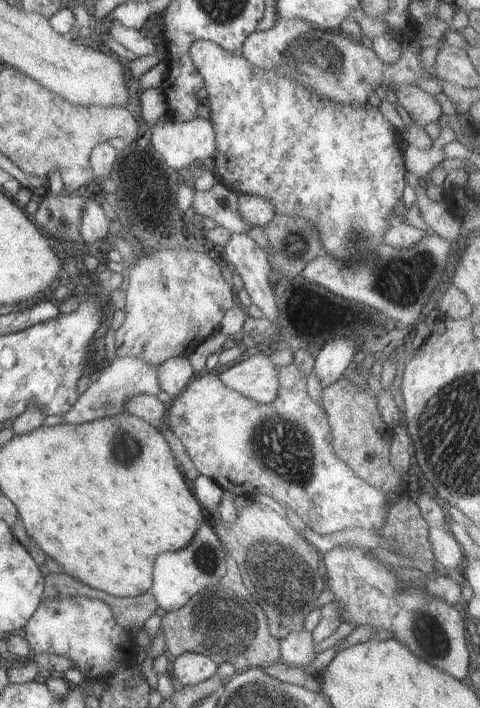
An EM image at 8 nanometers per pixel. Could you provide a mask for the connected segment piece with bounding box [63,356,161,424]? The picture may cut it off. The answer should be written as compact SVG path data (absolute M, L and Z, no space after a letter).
M116 357L100 370L90 387L79 396L74 406L63 414L64 423L82 424L126 413L126 403L136 395L161 392L157 368L134 357Z

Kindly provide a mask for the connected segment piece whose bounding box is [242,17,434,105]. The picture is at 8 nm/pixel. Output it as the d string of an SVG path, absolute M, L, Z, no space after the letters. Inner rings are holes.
M278 18L276 25L266 31L254 31L243 42L242 55L249 63L256 68L264 70L280 71L281 75L289 76L297 80L322 99L328 99L332 103L342 103L355 105L356 103L366 103L372 90L376 90L378 85L384 88L397 89L406 85L414 85L420 78L434 78L429 76L422 66L420 66L421 46L417 41L404 41L402 45L402 56L400 60L393 65L384 64L376 53L365 47L361 40L355 40L352 35L344 31L322 31L313 24L302 19L282 19Z

